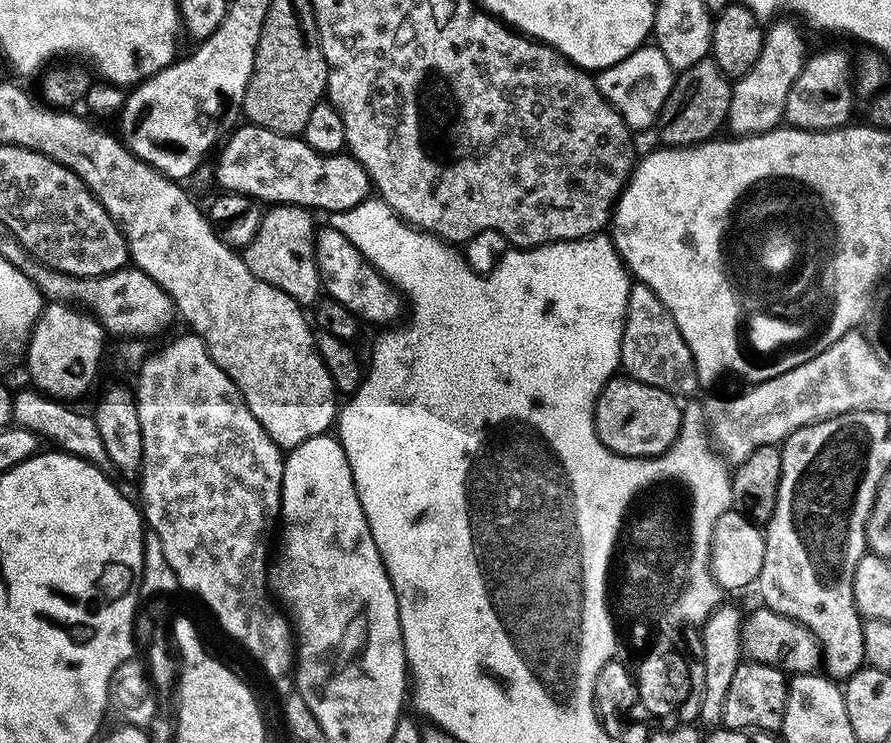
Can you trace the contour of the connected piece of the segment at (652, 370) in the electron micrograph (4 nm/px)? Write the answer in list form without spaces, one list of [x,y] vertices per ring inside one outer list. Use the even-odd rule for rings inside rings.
[[[639,282],[633,283],[630,294],[620,363],[627,379],[666,390],[677,398],[692,396],[702,388],[696,369],[696,355],[690,350],[688,340],[682,338],[680,324],[674,322],[670,310],[666,310],[658,294],[654,294],[650,286]]]

